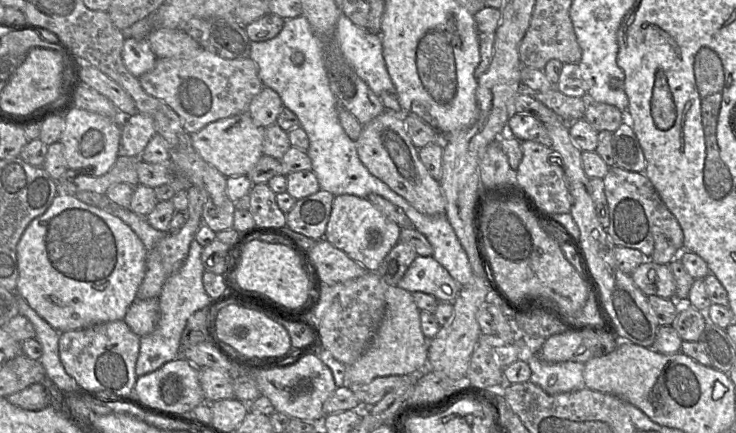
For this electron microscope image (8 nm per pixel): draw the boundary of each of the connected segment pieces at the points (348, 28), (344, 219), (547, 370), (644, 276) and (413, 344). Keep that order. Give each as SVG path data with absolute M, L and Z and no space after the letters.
M342 14L337 21L335 38L346 62L376 95L395 93L384 61L380 34L360 28Z
M355 195L335 196L324 239L361 264L376 272L390 250L399 242L401 228L367 198Z
M539 352L531 355L527 363L531 369L530 382L550 395L586 388L583 376L585 363L574 361L549 363L539 357Z
M646 260L631 274L635 285L646 295L672 299L675 295L675 280L667 264L656 264Z
M397 286L385 291L385 314L366 351L351 365L346 365L344 386L368 384L376 377L423 373L427 367L428 341L421 329L420 309L412 293Z

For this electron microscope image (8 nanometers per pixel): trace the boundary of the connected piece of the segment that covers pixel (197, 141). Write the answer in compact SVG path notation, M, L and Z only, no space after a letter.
M241 113L212 122L190 135L199 155L225 177L232 177L247 175L263 156L265 128L258 127L248 113Z

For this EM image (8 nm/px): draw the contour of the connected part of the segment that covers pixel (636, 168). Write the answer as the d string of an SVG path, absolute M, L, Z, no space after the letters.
M623 122L612 135L614 166L627 171L644 173L646 161L633 129Z

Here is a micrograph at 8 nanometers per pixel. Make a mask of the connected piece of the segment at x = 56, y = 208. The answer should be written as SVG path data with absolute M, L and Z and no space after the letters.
M56 195L49 208L29 223L16 246L18 262L16 294L22 297L41 318L59 333L105 322L123 320L128 308L137 298L138 289L144 279L147 253L148 250L145 248L141 239L120 218L104 209L87 205L74 196Z

